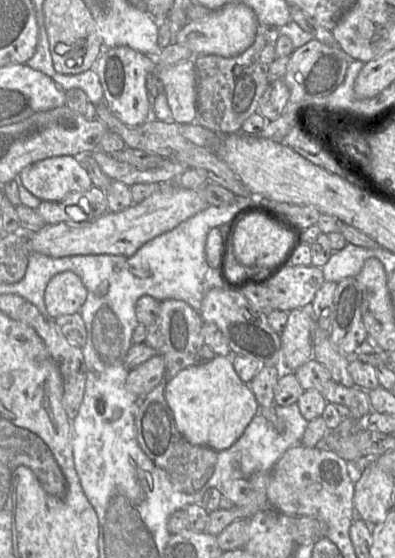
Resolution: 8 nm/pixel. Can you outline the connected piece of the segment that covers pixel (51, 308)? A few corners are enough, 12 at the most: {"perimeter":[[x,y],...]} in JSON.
{"perimeter":[[72,271],[54,275],[44,301],[51,318],[78,313],[87,289]]}

